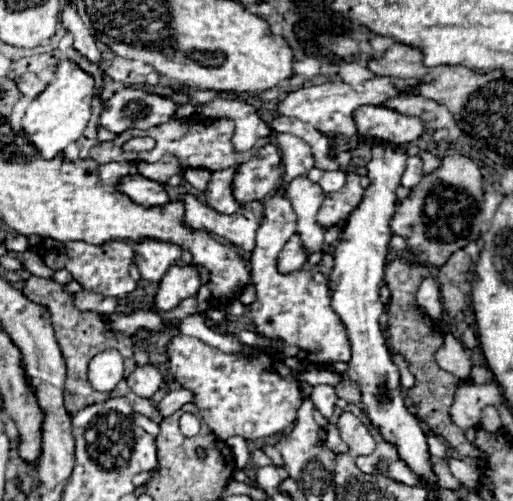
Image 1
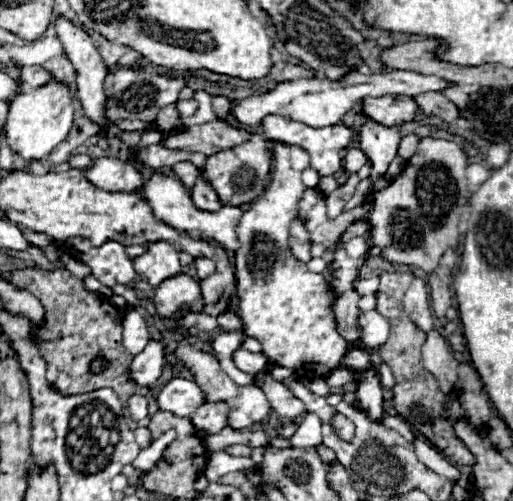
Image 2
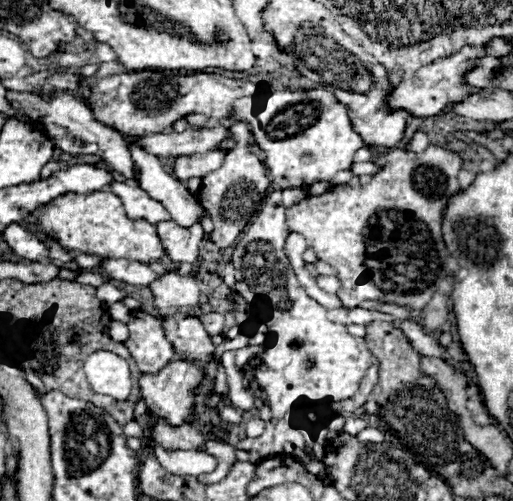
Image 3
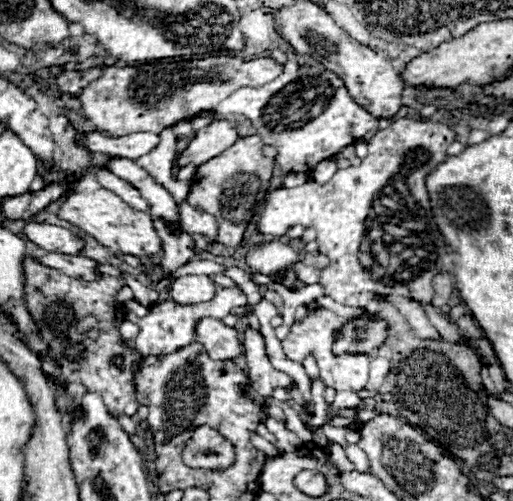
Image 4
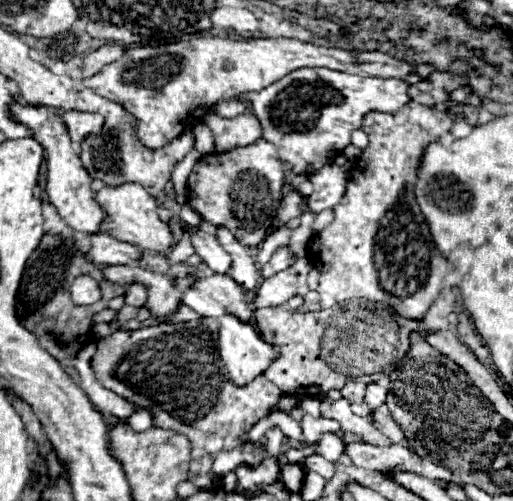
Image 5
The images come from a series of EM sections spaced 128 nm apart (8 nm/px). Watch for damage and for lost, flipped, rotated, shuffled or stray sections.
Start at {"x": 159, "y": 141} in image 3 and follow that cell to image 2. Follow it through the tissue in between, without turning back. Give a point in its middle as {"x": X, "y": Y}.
{"x": 316, "y": 103}

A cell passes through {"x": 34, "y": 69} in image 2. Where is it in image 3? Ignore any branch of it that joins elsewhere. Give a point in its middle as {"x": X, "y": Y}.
{"x": 62, "y": 82}

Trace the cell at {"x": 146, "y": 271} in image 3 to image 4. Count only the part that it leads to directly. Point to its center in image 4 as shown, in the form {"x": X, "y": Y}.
{"x": 199, "y": 267}

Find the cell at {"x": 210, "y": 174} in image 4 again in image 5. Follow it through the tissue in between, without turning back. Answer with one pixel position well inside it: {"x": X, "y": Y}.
{"x": 240, "y": 190}

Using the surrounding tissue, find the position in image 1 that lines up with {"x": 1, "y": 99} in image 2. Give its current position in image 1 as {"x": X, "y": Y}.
{"x": 12, "y": 109}

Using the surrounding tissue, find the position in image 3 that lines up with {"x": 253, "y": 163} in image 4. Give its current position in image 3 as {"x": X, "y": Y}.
{"x": 252, "y": 176}

